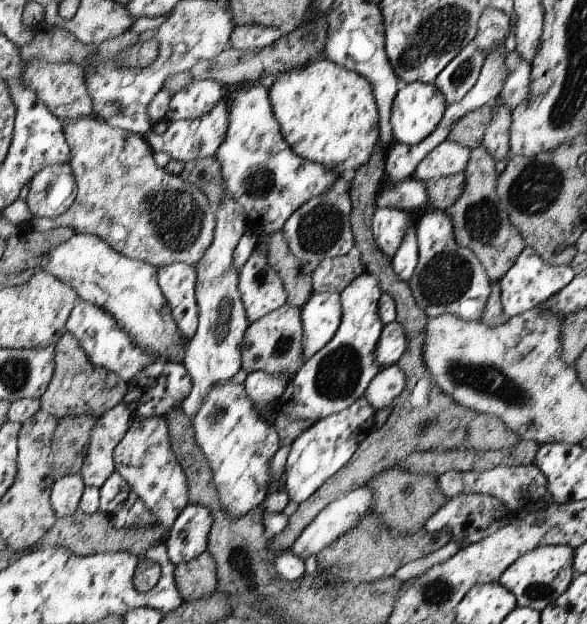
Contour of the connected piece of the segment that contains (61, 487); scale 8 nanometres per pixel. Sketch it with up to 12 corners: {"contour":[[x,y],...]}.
{"contour":[[80,475],[53,484],[52,508],[58,519],[78,510],[84,486]]}

